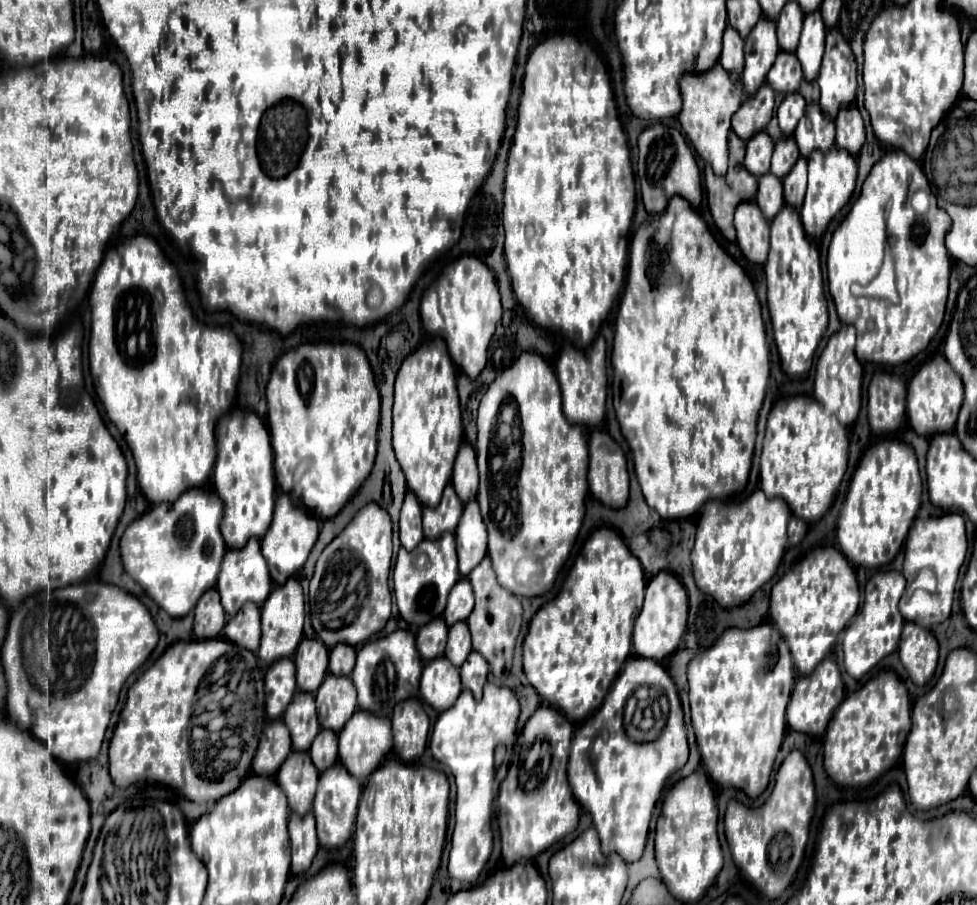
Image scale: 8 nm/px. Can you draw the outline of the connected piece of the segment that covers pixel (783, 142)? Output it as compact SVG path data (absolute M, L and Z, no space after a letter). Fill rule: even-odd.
M782 137L776 145L774 145L774 155L772 155L772 173L778 175L782 179L782 175L786 175L786 171L790 171L790 163L794 163L794 159L798 159L798 145L794 141L794 137Z

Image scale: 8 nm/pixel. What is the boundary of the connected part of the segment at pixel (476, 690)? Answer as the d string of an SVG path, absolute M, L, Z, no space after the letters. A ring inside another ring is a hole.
M472 651L466 659L466 663L460 667L462 687L470 689L474 693L474 699L482 699L482 687L486 683L488 671L490 671L488 663L478 651Z

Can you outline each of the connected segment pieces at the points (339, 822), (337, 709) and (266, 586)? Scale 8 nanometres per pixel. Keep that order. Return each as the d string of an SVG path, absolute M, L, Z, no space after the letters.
M336 761L332 767L320 773L312 813L316 817L316 829L318 829L318 839L322 847L336 849L336 847L342 847L350 839L354 819L356 819L358 799L360 799L360 783L340 761Z
M328 673L316 691L316 707L320 725L338 733L358 707L354 683L350 683L350 677Z
M248 539L246 545L238 551L230 551L230 549L226 551L226 555L222 559L220 573L218 573L216 587L220 591L222 605L228 615L234 615L234 611L238 611L238 607L242 607L248 601L262 605L262 599L266 599L266 595L272 589L272 579L270 579L266 561L260 555L260 541L258 539Z

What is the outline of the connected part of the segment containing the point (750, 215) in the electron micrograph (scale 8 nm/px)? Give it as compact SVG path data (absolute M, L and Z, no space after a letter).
M746 199L738 203L734 227L742 253L752 263L764 263L770 247L770 221L754 201Z

